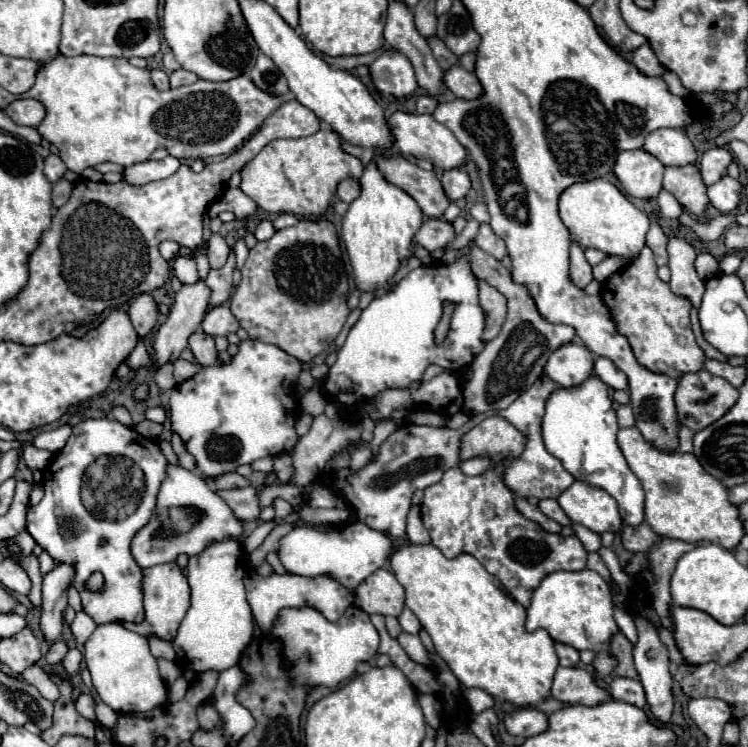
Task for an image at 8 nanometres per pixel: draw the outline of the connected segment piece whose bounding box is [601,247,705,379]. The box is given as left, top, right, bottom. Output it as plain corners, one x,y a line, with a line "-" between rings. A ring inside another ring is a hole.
645,247
639,255
637,261
633,261
629,267
619,269
617,273
613,273
609,279
603,281
601,285
601,299
607,305
607,309
613,315
613,321
617,325
617,333
625,335
629,339
629,345
635,353
635,359
647,367
653,373
663,373
669,377
679,379
685,373
697,373
703,367
705,361
705,353
699,349
699,345
695,343
695,335
691,331
689,325
689,311
691,311
691,303
685,297
677,297
667,283
663,283
657,275
657,269
653,267
655,264
654,255
649,247

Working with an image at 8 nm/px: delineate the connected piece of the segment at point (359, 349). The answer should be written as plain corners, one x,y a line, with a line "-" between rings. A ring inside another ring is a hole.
465,257
453,265
421,265
403,277
391,293
373,299
369,307
363,309
323,381
323,395
343,405
355,405
363,399
373,399
385,389
409,387
421,379
431,363
449,371
463,371
483,349
483,327
485,313
481,313
477,301
477,279
469,277
-
445,303
453,303
455,307
449,333
445,341
437,345
433,331
443,315

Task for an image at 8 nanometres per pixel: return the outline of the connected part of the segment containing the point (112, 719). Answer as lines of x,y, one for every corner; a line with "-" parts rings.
91,691
91,695
93,695
93,699
95,699
95,715
97,715
97,721
99,721
103,727
107,727
107,729
109,729
109,727
115,729
119,715
117,715
109,705
105,705
95,691

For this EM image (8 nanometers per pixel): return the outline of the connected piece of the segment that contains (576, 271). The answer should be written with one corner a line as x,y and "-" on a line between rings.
571,239
571,251
569,251
569,259
571,259
571,267
569,267
569,277
577,287
585,287
587,283
593,281
591,275
591,265
587,263
583,249
579,247
579,243
575,239

